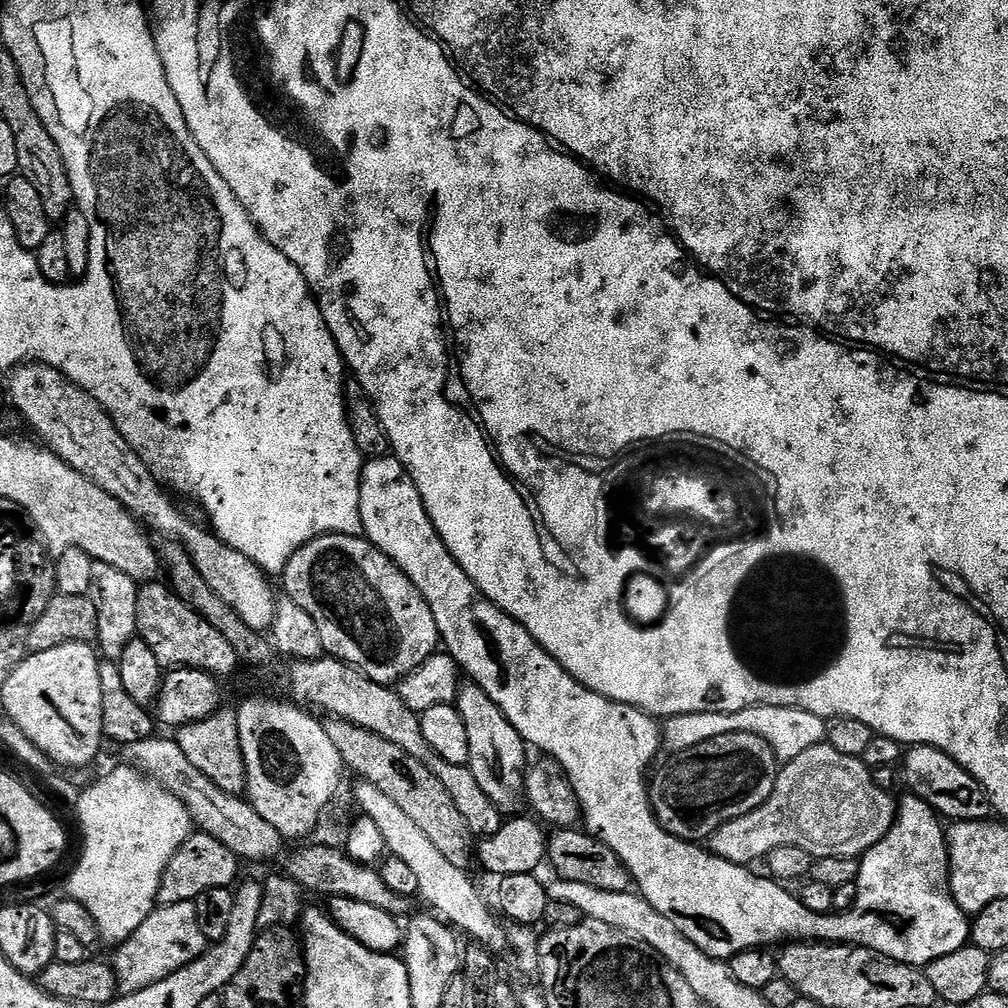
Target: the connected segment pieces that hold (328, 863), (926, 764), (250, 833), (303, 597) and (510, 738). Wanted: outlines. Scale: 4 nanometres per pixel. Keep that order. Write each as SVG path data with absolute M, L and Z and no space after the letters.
M312 844L309 848L300 848L292 856L286 875L305 893L317 892L323 898L354 898L354 902L366 902L377 910L386 910L386 914L397 918L409 915L409 898L399 896L388 889L375 867L359 864L348 857L347 851L331 848L328 844Z
M917 744L903 753L902 784L908 787L905 789L911 795L922 798L922 802L930 805L937 816L948 822L987 820L994 812L984 787L961 764L954 762L954 758L929 744Z
M153 738L134 742L127 745L123 752L128 759L125 761L131 767L183 802L199 831L210 834L210 838L218 838L218 842L222 842L222 846L226 846L226 850L233 852L241 861L260 864L263 860L276 860L283 854L286 838L282 833L274 830L274 826L270 826L270 822L266 822L266 818L262 818L262 814L258 814L247 799L218 790L218 786L214 786L214 782L210 782L202 770L194 770L194 766L190 766L190 758L182 754L175 739Z
M319 536L314 538L292 555L290 562L283 570L282 579L284 579L283 595L298 606L302 606L302 610L306 610L306 614L310 614L310 618L314 618L314 623L318 625L318 634L322 637L325 653L333 660L341 660L343 664L357 668L359 672L374 682L389 686L399 685L405 676L418 670L418 666L422 666L422 662L437 655L438 649L441 647L438 622L434 622L434 613L430 611L430 606L426 606L426 598L422 598L422 594L418 594L418 586L414 586L414 582L410 582L410 578L406 578L406 574L402 574L402 570L398 570L398 566L394 566L394 562L390 562L390 558L386 558L386 554L382 554L382 550L374 547L364 536Z
M461 683L456 691L455 705L466 726L466 739L470 742L470 758L466 766L474 774L478 786L482 786L486 798L490 798L490 802L498 806L501 816L512 818L523 813L526 808L524 774L528 770L530 757L529 749L518 730L510 726L506 714L502 714L502 710L488 697L486 690L482 690L482 686L477 684Z

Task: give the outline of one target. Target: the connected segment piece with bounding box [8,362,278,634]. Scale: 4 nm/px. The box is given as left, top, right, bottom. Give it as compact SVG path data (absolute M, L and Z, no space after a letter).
M22 364L11 376L12 381L8 384L11 407L25 425L29 424L44 439L42 444L47 451L78 470L78 474L94 482L94 486L106 490L106 494L131 512L141 525L160 536L168 536L164 538L169 541L183 544L194 566L198 566L198 574L206 578L206 586L210 586L210 590L214 590L214 594L218 594L218 598L222 598L222 602L226 602L226 606L230 606L250 630L264 634L271 629L278 596L272 593L266 573L246 558L246 554L226 546L215 532L203 532L176 509L165 485L153 476L126 438L122 438L108 411L91 394L67 380L56 368L45 364Z

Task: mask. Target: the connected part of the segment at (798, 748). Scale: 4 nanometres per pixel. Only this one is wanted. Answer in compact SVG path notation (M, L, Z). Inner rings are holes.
M755 704L746 710L738 710L737 712L699 712L698 714L678 714L667 717L662 724L662 744L665 749L669 748L670 751L676 752L672 754L682 754L686 750L690 750L694 746L702 746L702 742L710 742L722 734L734 734L735 732L758 734L758 738L765 740L770 746L770 750L774 750L777 761L787 762L806 754L806 750L825 743L824 735L827 729L825 717L818 714L810 714L806 710L787 708L786 706Z

